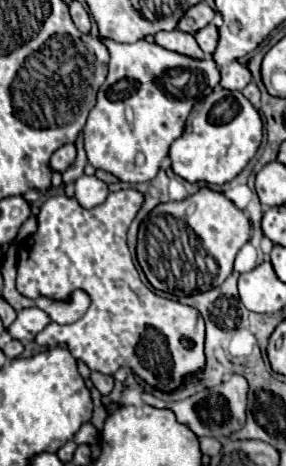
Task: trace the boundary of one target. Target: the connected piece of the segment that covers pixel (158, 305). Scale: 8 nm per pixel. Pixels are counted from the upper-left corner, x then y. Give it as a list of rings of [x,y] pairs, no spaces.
[[[137,190],[111,192],[101,206],[95,206],[91,210],[83,208],[71,196],[65,196],[65,194],[51,196],[41,206],[41,212],[37,216],[39,220],[37,232],[27,236],[17,246],[17,290],[27,298],[39,298],[39,296],[67,298],[69,292],[83,288],[91,296],[89,310],[73,324],[61,326],[51,322],[49,326],[45,326],[45,330],[41,330],[41,334],[37,334],[35,342],[45,348],[55,348],[65,342],[69,352],[75,358],[83,360],[91,370],[113,374],[121,366],[125,366],[131,374],[139,376],[153,388],[171,392],[183,382],[187,374],[195,374],[203,370],[205,324],[201,314],[195,308],[181,304],[177,300],[157,296],[141,282],[139,272],[135,270],[127,248],[127,230],[135,214],[139,212],[141,204],[143,204],[143,194]]]

